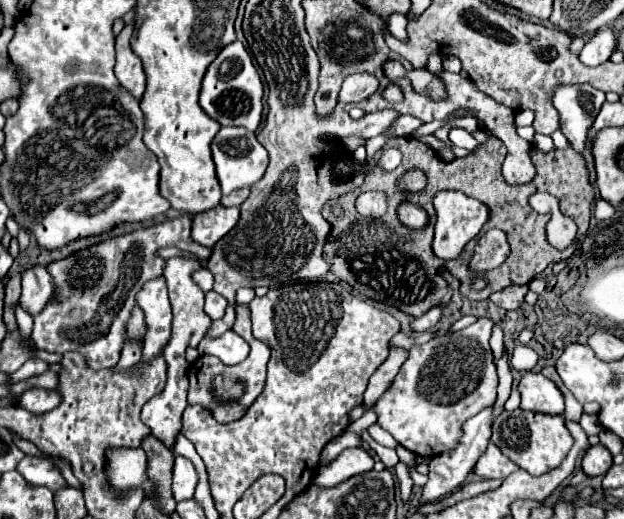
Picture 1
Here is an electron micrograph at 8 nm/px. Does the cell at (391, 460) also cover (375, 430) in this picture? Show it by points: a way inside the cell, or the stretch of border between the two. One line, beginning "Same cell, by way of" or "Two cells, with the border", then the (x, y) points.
Two cells, with the border (367, 430), (370, 433), (370, 436), (372, 436), (372, 438), (378, 444), (382, 445), (383, 447), (396, 449)

